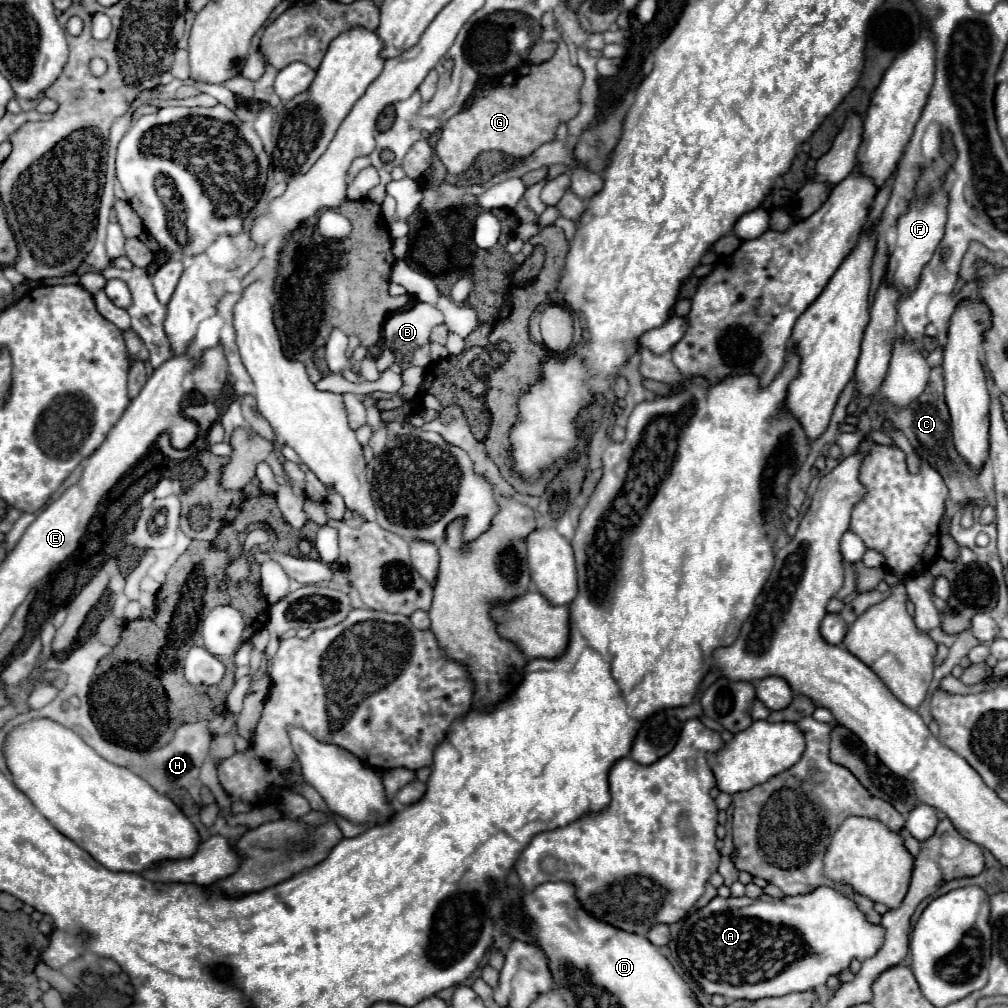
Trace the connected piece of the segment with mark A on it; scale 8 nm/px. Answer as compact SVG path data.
M816 888L812 894L786 896L782 900L768 894L762 894L756 900L746 896L716 896L682 922L676 950L686 970L706 994L720 994L728 1000L758 1000L824 986L828 976L838 976L854 958L862 962L874 956L882 946L882 940L884 928L868 922L854 902L832 888Z

